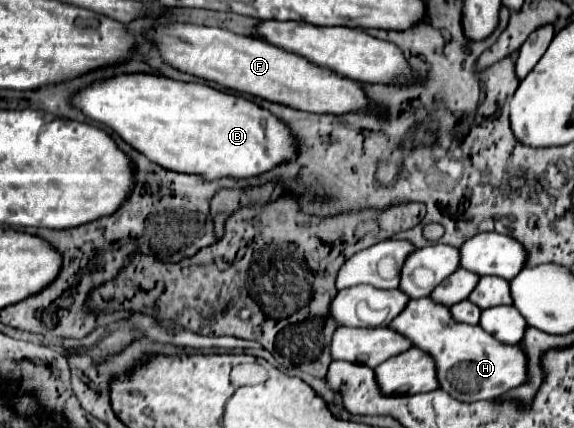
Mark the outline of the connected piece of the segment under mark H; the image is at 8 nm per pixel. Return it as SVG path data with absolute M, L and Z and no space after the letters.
M429 297L411 299L387 327L405 335L413 343L413 347L433 357L441 389L457 401L473 403L501 397L509 389L523 383L527 377L527 359L521 347L499 343L497 339L493 339L493 335L481 331L479 325L453 321L449 309L433 303Z

